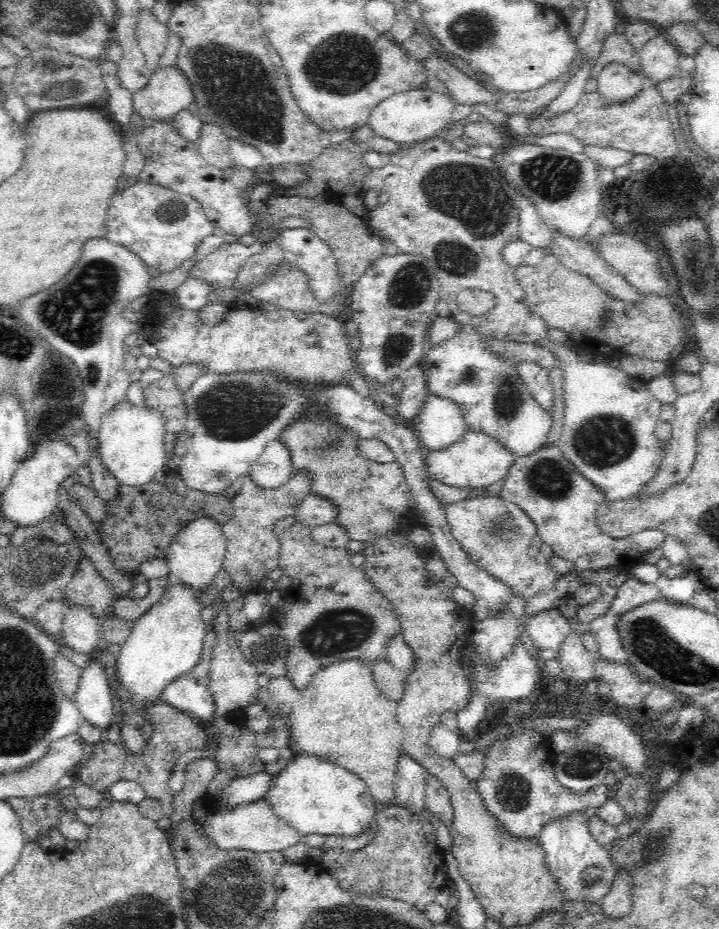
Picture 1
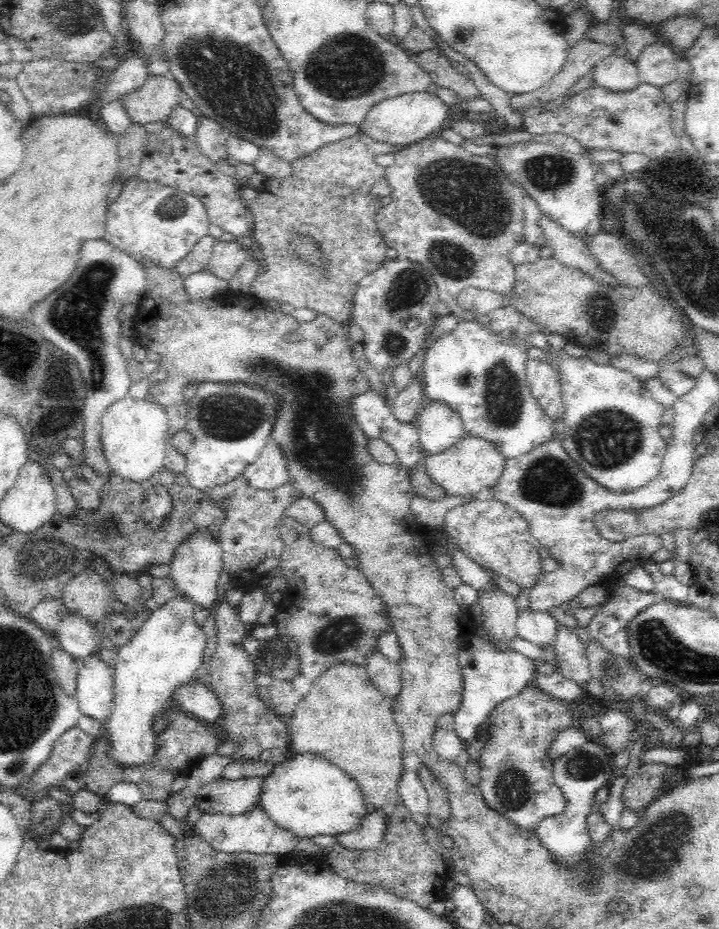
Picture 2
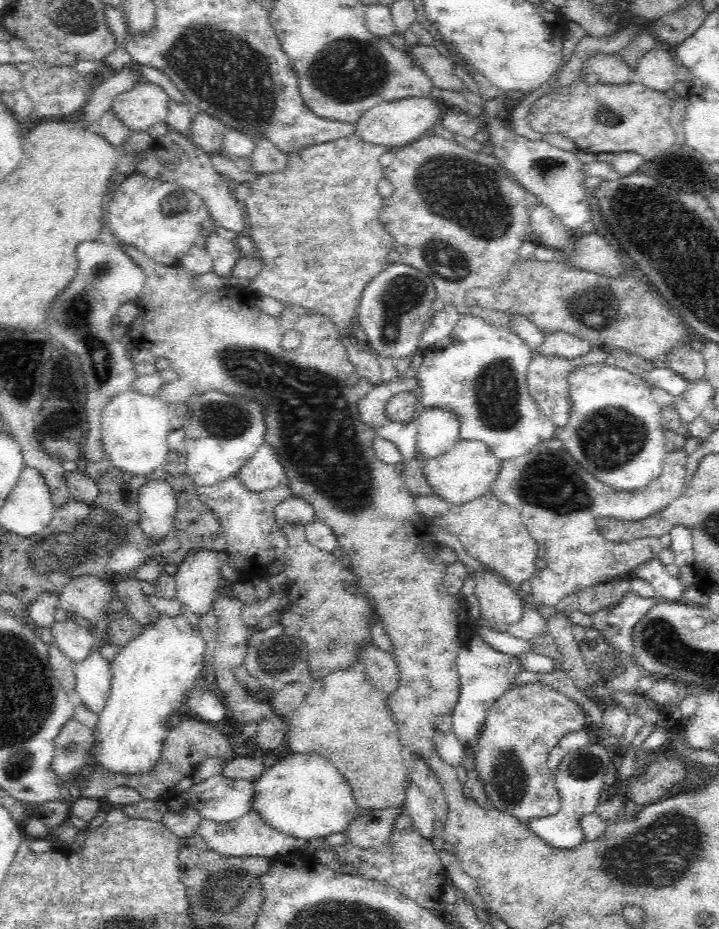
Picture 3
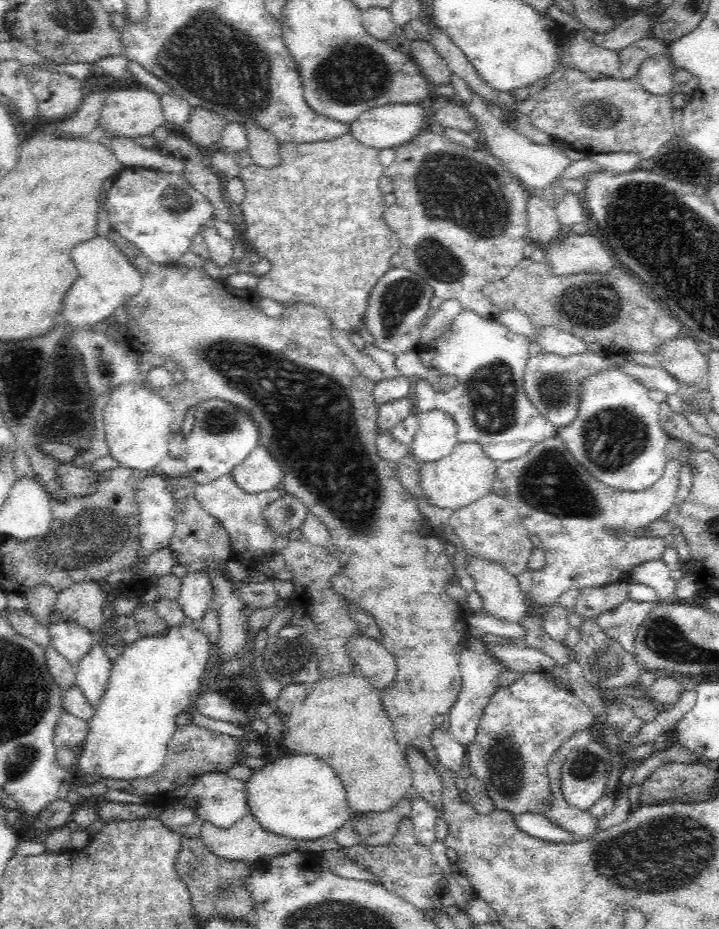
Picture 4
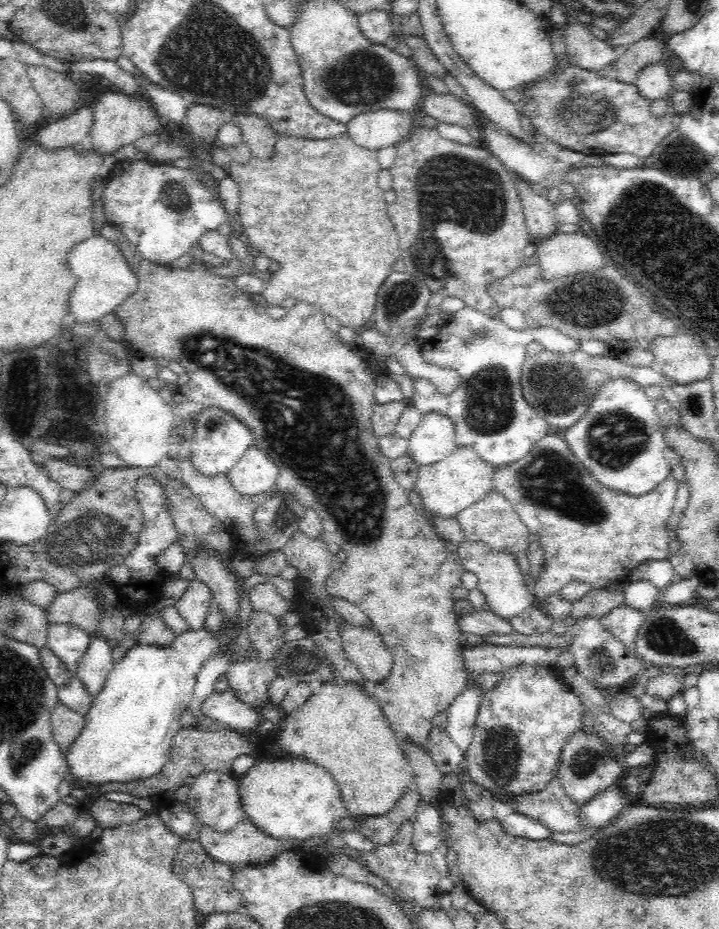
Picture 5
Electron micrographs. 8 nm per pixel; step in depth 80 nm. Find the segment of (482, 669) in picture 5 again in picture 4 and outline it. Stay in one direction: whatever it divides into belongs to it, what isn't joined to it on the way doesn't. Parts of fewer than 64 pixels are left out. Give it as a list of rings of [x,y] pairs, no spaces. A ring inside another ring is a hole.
[[[487,644],[488,650],[503,662],[509,670],[516,672],[531,673],[535,670],[538,673],[551,671],[556,663],[548,655],[527,647],[526,645],[491,645]]]

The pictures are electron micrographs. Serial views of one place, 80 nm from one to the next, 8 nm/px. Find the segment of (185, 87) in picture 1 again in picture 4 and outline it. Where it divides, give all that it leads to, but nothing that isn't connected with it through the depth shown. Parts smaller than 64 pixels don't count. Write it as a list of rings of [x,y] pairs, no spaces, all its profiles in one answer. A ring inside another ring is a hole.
[[[136,85],[132,88],[124,88],[112,92],[106,99],[102,109],[99,126],[102,126],[104,135],[100,139],[106,146],[110,147],[110,136],[121,134],[128,138],[151,135],[160,124],[164,124],[165,116],[162,106],[161,95],[143,85]]]

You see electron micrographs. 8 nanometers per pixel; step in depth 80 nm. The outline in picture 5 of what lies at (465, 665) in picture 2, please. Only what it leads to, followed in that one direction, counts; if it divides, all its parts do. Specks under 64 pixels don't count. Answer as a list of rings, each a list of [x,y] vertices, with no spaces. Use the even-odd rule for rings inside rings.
[[[466,668],[466,688],[456,697],[448,708],[446,732],[450,739],[466,753],[473,740],[474,728],[480,712],[480,703],[487,688],[483,688],[477,680],[480,672]]]

